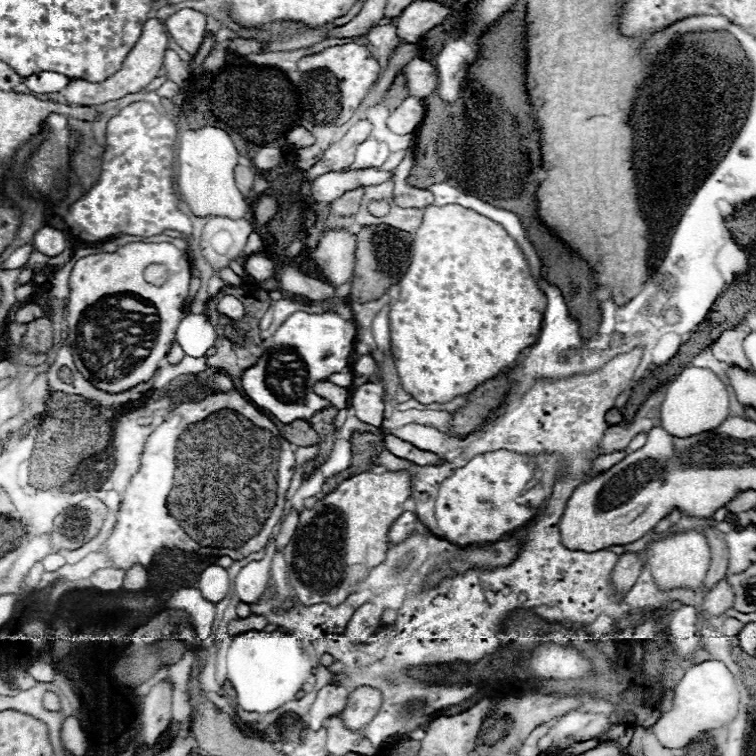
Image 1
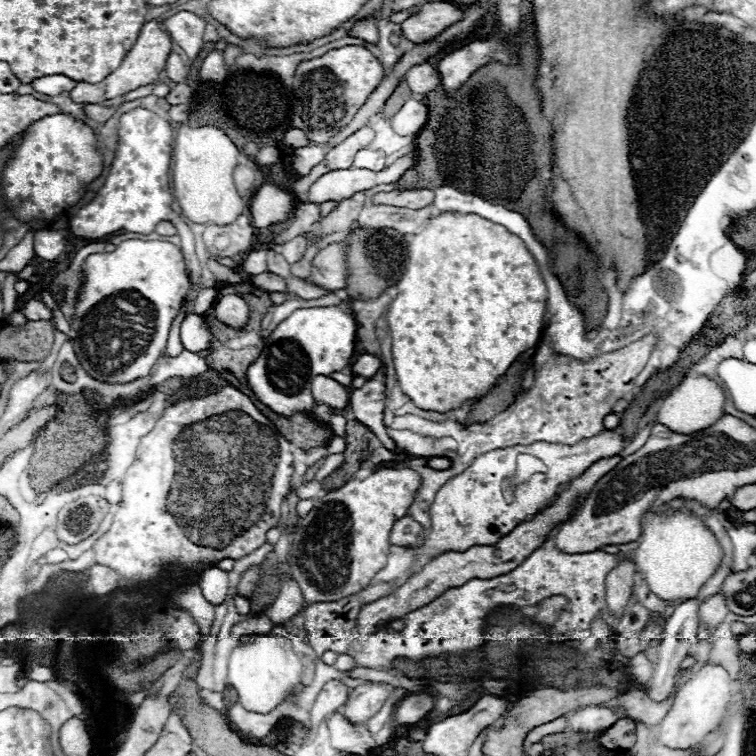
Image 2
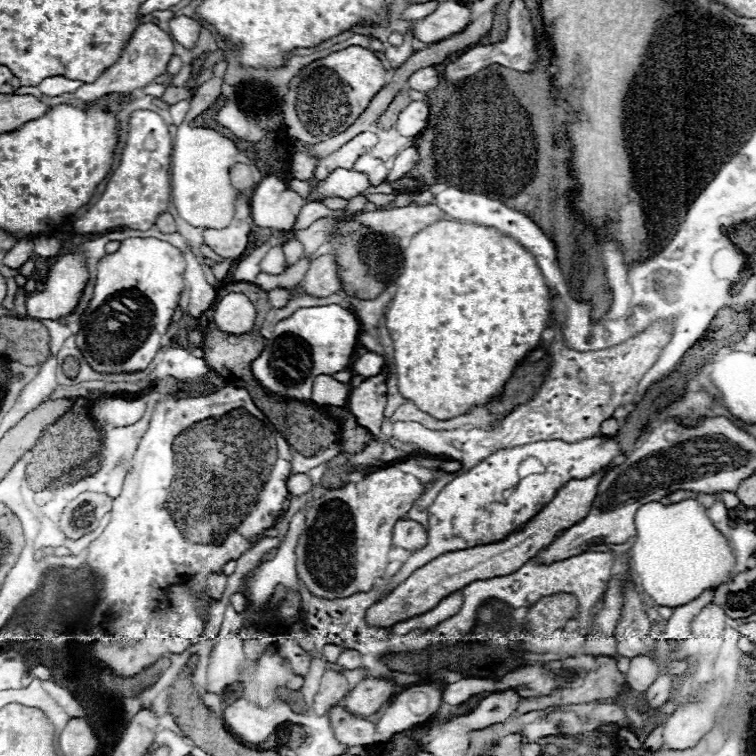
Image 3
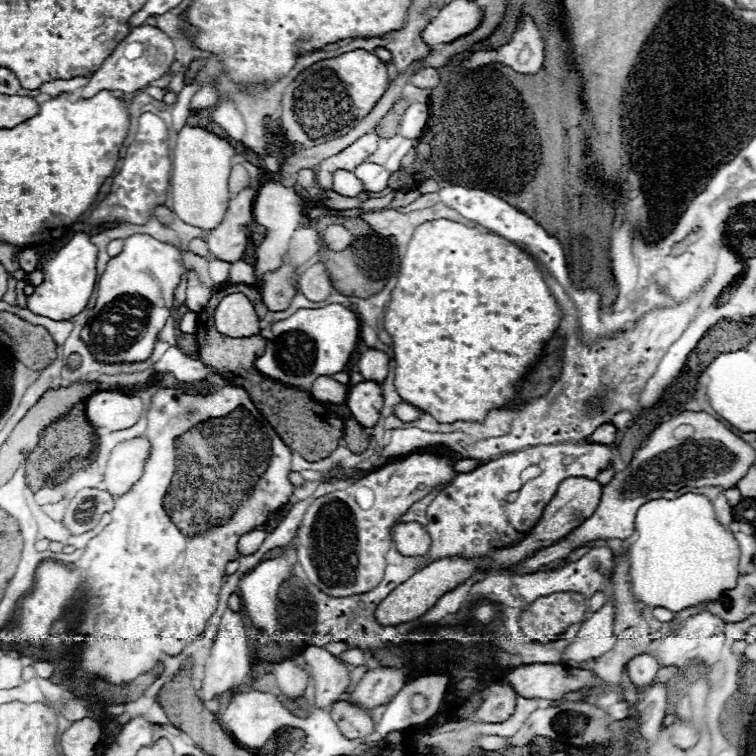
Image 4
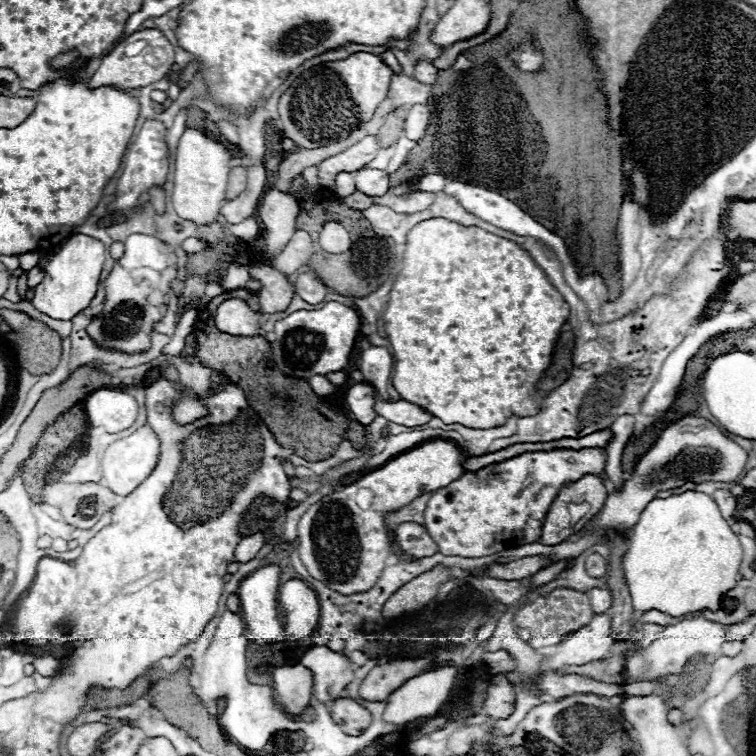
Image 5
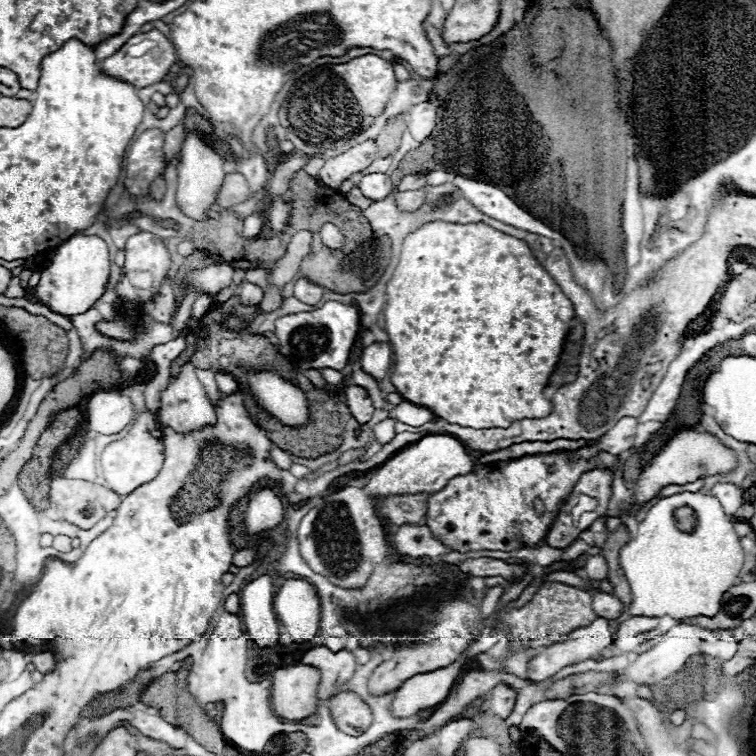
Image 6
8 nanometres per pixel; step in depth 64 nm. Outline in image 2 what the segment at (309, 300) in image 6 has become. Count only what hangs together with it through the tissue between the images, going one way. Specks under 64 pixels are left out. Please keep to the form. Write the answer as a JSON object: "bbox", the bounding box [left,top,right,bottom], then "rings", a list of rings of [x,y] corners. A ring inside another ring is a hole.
{"bbox":[310,242,346,290],"rings":[[[346,242],[328,244],[312,260],[310,280],[326,290],[346,288],[346,274]]]}

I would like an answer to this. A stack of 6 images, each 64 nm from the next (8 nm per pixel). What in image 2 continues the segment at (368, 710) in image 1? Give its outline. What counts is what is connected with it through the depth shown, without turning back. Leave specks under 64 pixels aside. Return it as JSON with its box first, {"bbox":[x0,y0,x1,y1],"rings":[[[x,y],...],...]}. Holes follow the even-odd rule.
{"bbox":[338,682,386,724],"rings":[[[364,682],[350,692],[346,704],[338,708],[338,712],[342,712],[342,716],[346,716],[350,724],[364,724],[382,708],[384,702],[386,702],[386,686]]]}

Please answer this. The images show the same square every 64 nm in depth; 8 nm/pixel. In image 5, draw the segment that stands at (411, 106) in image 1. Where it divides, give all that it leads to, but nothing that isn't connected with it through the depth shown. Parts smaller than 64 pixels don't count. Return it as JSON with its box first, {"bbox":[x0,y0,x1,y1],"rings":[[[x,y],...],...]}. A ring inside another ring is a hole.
{"bbox":[404,104,432,140],"rings":[[[414,104],[408,110],[406,122],[404,122],[404,134],[406,134],[406,138],[410,138],[410,140],[424,138],[428,122],[430,122],[430,116],[432,116],[430,106],[426,106],[426,104]]]}

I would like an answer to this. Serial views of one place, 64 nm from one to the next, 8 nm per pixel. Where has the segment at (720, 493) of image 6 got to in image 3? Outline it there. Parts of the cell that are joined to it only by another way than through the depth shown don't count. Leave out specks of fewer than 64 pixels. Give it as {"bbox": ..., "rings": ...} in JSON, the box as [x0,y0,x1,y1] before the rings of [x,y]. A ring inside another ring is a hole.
{"bbox":[708,500,730,542],"rings":[[[718,500],[718,502],[708,510],[708,516],[710,516],[712,524],[722,532],[722,536],[726,536],[726,540],[730,542],[730,526],[728,526],[730,518],[728,518],[728,510],[726,510],[726,506]]]}

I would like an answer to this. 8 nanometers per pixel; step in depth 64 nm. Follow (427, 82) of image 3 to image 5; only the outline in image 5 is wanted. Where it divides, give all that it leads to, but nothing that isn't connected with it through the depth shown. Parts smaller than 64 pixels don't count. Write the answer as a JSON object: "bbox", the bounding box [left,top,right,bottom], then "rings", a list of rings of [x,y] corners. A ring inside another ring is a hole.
{"bbox":[414,62,436,86],"rings":[[[420,62],[414,70],[414,80],[418,80],[420,84],[428,84],[432,86],[436,82],[436,68],[432,66],[432,62]]]}

